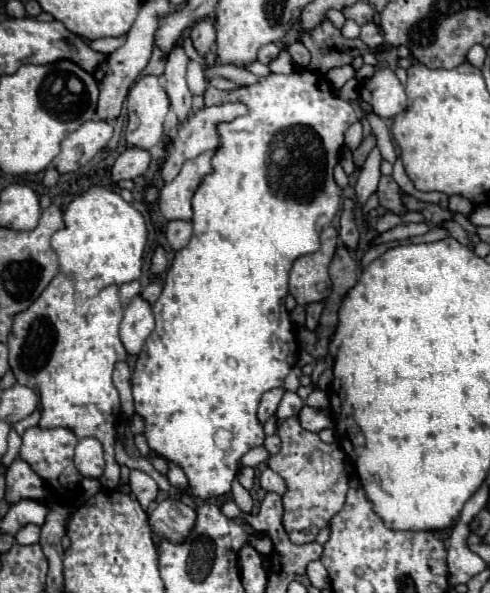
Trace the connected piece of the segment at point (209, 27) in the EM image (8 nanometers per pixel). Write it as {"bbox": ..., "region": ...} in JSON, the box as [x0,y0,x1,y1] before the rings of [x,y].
{"bbox":[191,20,215,56],"region":[[[199,20],[193,28],[191,28],[191,40],[197,48],[197,52],[203,56],[205,52],[211,50],[213,42],[215,42],[215,28],[211,22],[207,20]]]}

